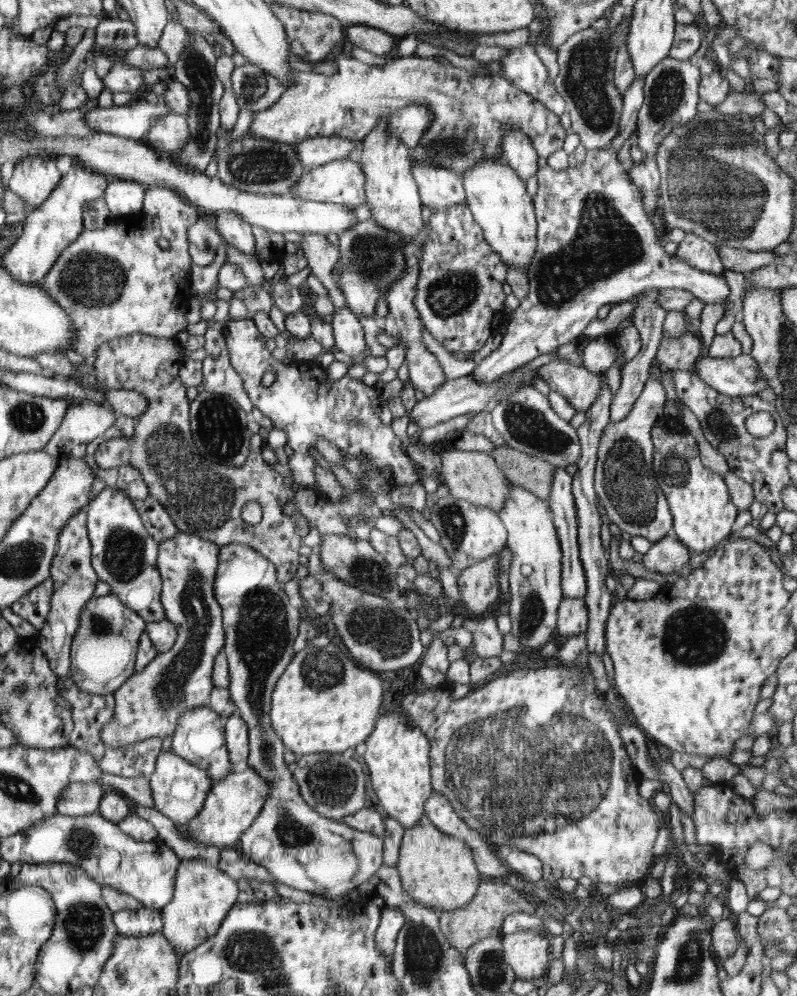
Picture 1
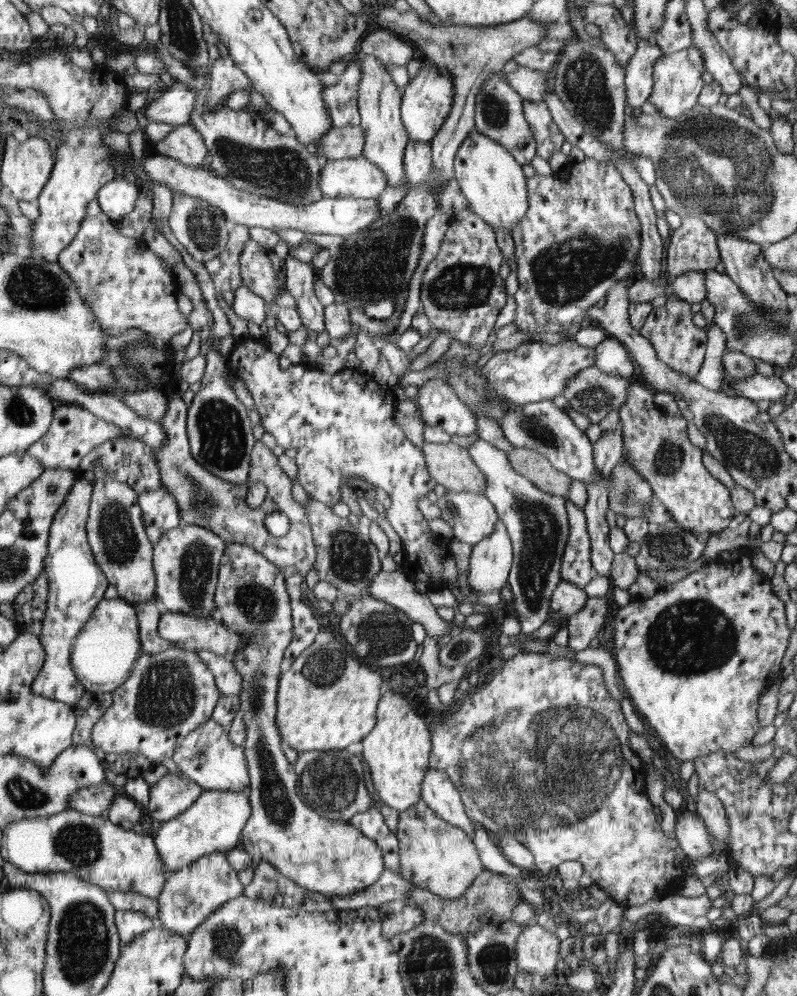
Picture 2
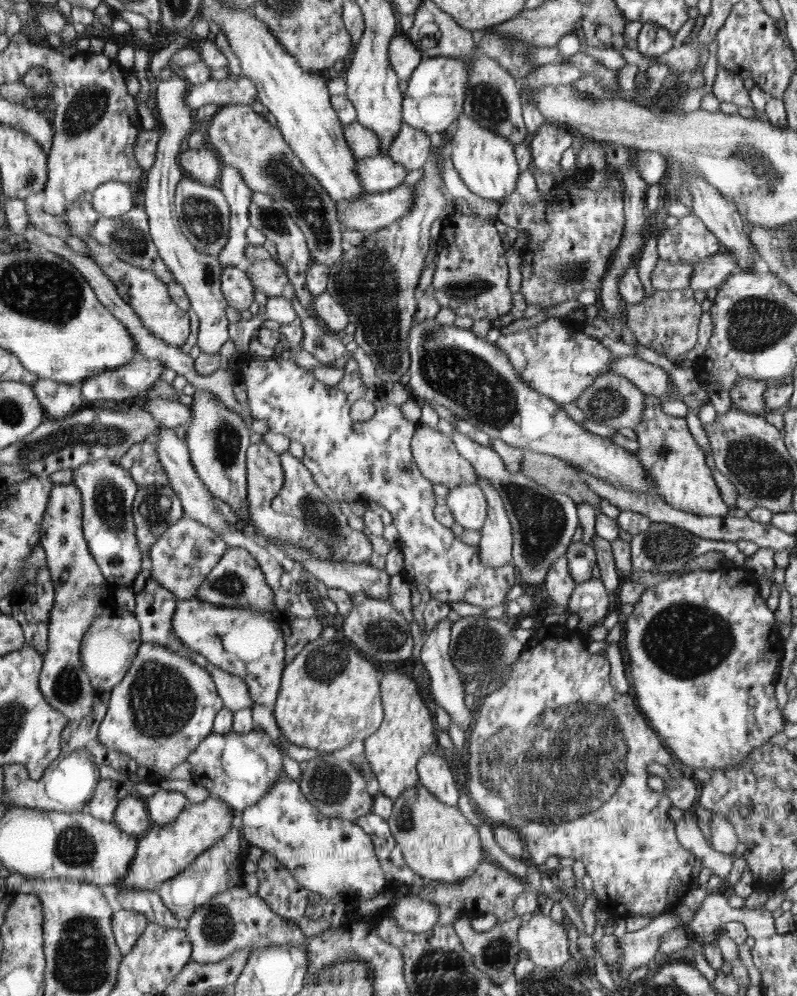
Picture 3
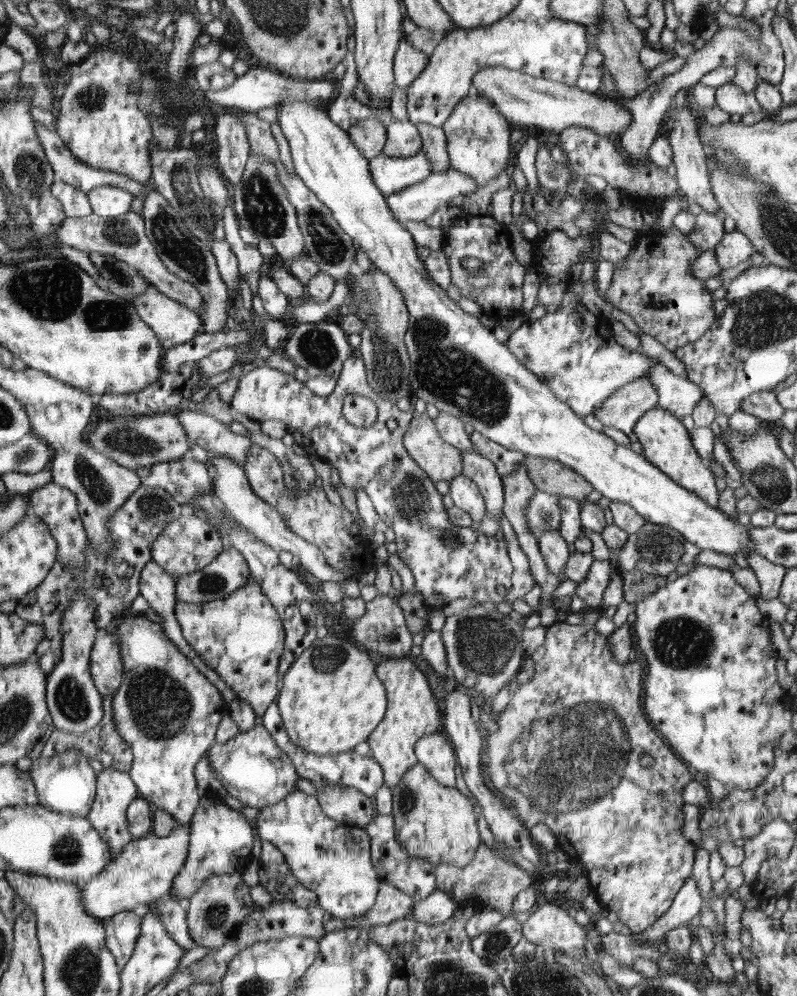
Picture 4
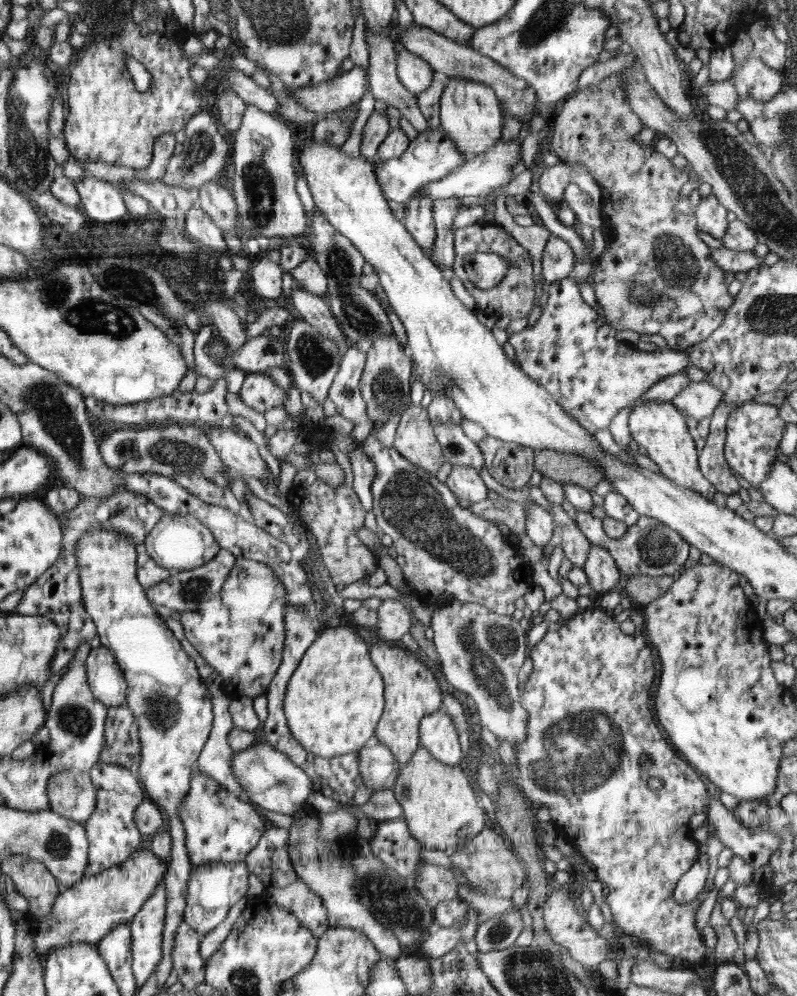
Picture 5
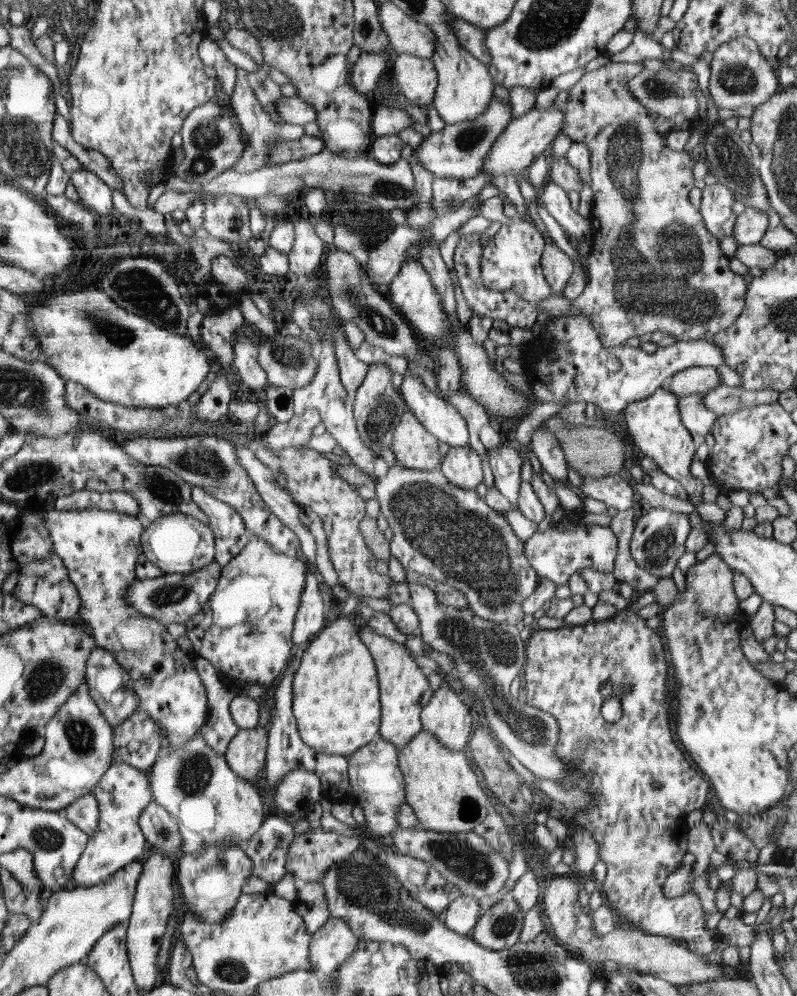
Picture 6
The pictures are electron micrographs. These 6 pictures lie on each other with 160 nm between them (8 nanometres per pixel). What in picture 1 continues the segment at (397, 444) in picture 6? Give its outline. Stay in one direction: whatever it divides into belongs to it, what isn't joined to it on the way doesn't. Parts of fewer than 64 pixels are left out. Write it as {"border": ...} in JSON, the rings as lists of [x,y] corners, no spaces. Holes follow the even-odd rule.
{"border":[[[450,449],[449,451],[442,450],[439,455],[442,462],[441,475],[443,481],[454,498],[490,507],[499,514],[504,501],[507,501],[510,480],[499,469],[499,463],[495,461],[495,457],[491,453]]]}

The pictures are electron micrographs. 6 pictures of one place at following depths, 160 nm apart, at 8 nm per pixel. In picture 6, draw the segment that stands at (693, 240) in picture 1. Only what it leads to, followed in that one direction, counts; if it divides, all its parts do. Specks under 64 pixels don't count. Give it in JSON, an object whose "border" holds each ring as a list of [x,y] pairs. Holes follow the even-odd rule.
{"border":[[[722,184],[706,185],[702,190],[700,215],[710,234],[719,240],[733,236],[737,218],[732,210],[733,203],[732,192]]]}

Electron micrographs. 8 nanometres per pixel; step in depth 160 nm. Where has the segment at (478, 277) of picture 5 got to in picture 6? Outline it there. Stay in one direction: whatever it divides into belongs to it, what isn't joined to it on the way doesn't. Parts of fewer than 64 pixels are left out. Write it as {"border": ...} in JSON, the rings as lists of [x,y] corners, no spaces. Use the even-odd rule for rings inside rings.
{"border":[[[515,219],[511,224],[502,225],[483,249],[480,278],[484,286],[496,291],[514,291],[530,303],[550,297],[553,290],[543,274],[542,266],[542,254],[547,241],[548,238],[542,235],[529,219]]]}

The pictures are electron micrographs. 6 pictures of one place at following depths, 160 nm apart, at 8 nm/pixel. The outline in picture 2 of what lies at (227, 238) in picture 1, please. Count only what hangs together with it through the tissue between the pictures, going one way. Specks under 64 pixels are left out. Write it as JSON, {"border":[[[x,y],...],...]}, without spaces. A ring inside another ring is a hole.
{"border":[[[253,239],[246,243],[239,258],[243,285],[266,303],[276,304],[275,296],[285,279],[280,276],[281,271],[274,270],[273,261],[272,254]]]}

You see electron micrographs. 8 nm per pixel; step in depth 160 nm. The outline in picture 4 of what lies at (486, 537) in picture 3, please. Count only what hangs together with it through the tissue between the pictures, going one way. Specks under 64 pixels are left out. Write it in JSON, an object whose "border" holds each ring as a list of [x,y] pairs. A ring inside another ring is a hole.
{"border":[[[461,451],[463,455],[463,474],[471,478],[484,494],[488,512],[492,520],[498,521],[503,513],[503,480],[495,464],[478,451]]]}

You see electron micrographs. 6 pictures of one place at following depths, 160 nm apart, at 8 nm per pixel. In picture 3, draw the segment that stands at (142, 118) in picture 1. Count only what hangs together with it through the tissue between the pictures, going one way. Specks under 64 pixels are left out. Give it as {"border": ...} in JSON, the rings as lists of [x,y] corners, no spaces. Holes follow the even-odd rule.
{"border":[[[246,75],[231,77],[222,81],[207,80],[202,84],[189,84],[185,101],[191,108],[202,108],[216,104],[219,108],[232,104],[251,105],[257,100],[255,82]]]}

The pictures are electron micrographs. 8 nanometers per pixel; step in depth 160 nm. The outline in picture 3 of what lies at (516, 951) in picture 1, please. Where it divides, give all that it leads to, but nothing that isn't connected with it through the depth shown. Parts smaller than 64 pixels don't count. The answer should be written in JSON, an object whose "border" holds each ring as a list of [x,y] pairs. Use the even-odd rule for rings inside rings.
{"border":[[[543,913],[522,920],[517,932],[520,948],[527,952],[536,966],[559,969],[570,960],[566,930],[555,922],[550,915]]]}

